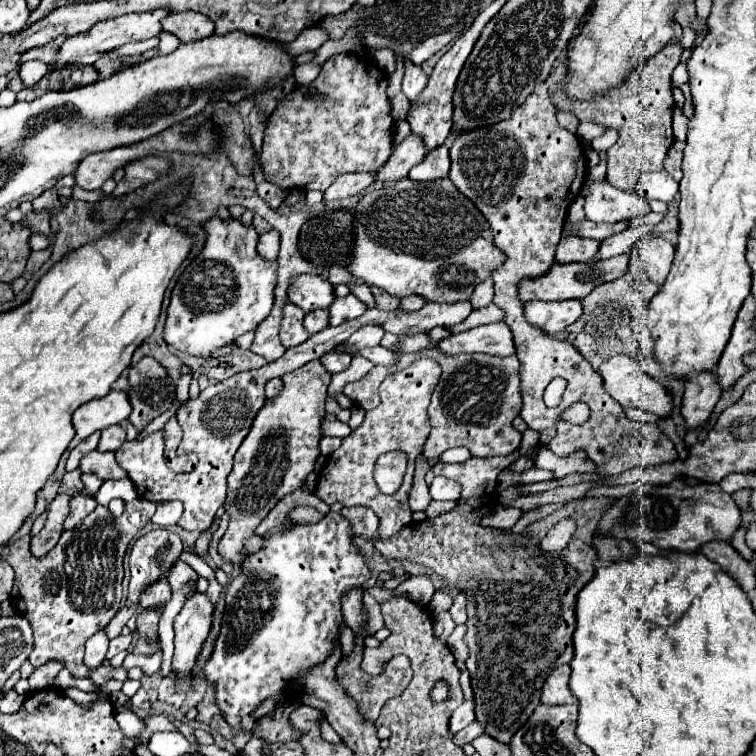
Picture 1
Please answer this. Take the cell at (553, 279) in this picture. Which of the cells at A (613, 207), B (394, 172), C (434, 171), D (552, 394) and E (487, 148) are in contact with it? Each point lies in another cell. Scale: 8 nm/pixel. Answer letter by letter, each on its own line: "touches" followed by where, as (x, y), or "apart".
A: apart
B: apart
C: apart
D: apart
E: touches (531, 277)

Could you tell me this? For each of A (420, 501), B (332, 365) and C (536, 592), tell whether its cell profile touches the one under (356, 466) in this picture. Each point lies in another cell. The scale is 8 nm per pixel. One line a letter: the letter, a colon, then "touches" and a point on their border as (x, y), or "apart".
A: touches (412, 484)
B: apart
C: touches (396, 532)

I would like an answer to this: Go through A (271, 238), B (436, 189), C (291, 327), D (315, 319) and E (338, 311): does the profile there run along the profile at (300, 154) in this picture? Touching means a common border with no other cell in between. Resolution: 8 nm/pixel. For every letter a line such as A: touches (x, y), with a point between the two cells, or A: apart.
A: apart
B: apart
C: apart
D: apart
E: apart

